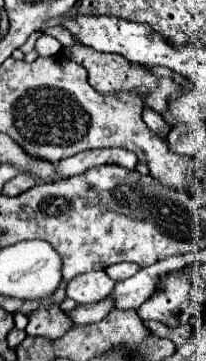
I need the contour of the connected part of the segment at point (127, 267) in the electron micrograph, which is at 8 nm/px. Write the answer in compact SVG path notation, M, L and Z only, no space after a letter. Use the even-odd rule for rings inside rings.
M123 262L123 264L115 264L115 266L109 266L105 272L115 280L115 282L121 282L121 280L127 280L131 278L135 272L139 272L141 266L135 266L133 262Z

